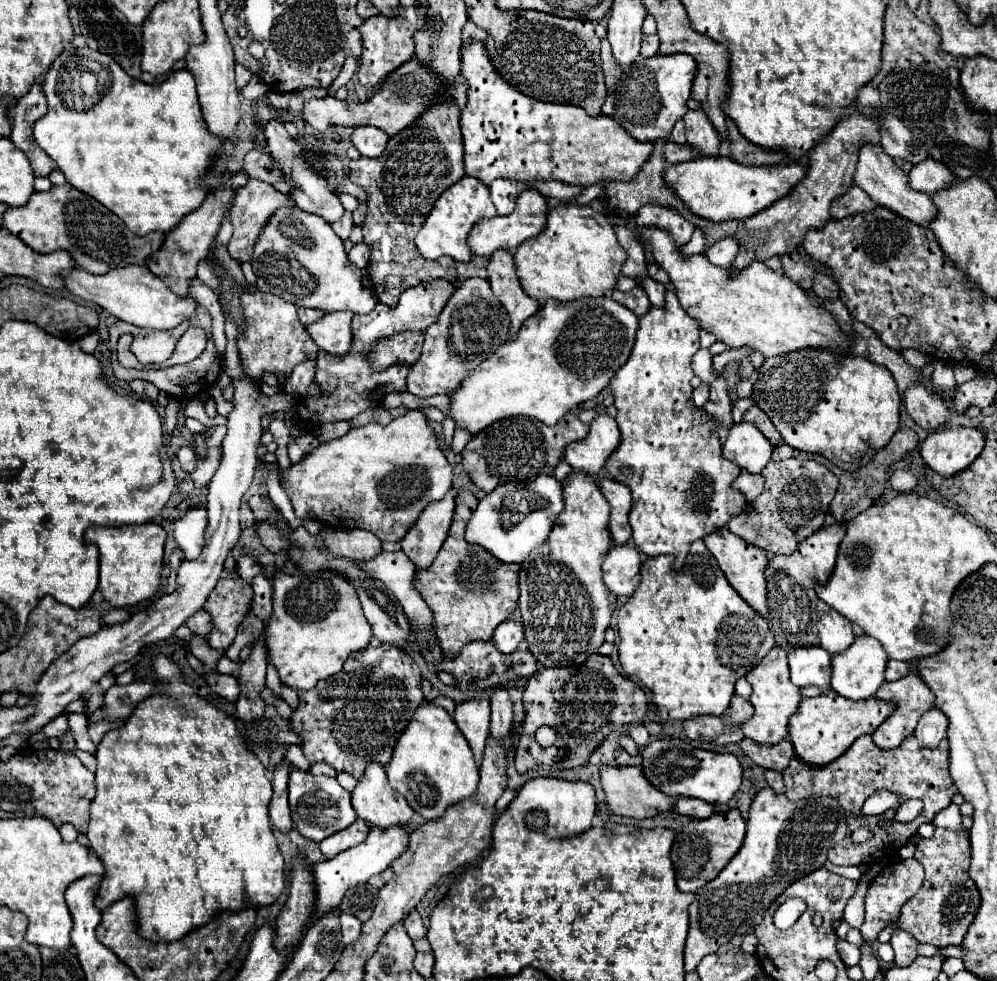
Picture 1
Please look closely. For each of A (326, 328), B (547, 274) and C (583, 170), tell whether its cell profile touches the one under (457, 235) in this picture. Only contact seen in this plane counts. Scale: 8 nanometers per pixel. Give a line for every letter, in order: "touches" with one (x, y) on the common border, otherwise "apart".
A: apart
B: apart
C: touches (478, 179)

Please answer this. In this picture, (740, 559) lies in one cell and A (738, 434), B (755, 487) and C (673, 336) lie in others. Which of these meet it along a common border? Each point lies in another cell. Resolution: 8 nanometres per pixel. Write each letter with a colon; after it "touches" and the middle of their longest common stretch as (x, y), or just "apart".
A: apart
B: apart
C: touches (714, 531)

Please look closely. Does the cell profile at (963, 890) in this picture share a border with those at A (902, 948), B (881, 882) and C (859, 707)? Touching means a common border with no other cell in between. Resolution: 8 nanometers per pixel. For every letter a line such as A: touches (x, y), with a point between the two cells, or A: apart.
A: touches (909, 934)
B: touches (918, 888)
C: apart

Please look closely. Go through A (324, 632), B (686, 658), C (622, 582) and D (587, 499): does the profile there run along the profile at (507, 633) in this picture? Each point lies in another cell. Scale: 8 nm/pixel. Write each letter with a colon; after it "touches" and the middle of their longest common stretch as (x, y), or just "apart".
A: apart
B: apart
C: apart
D: touches (523, 632)

